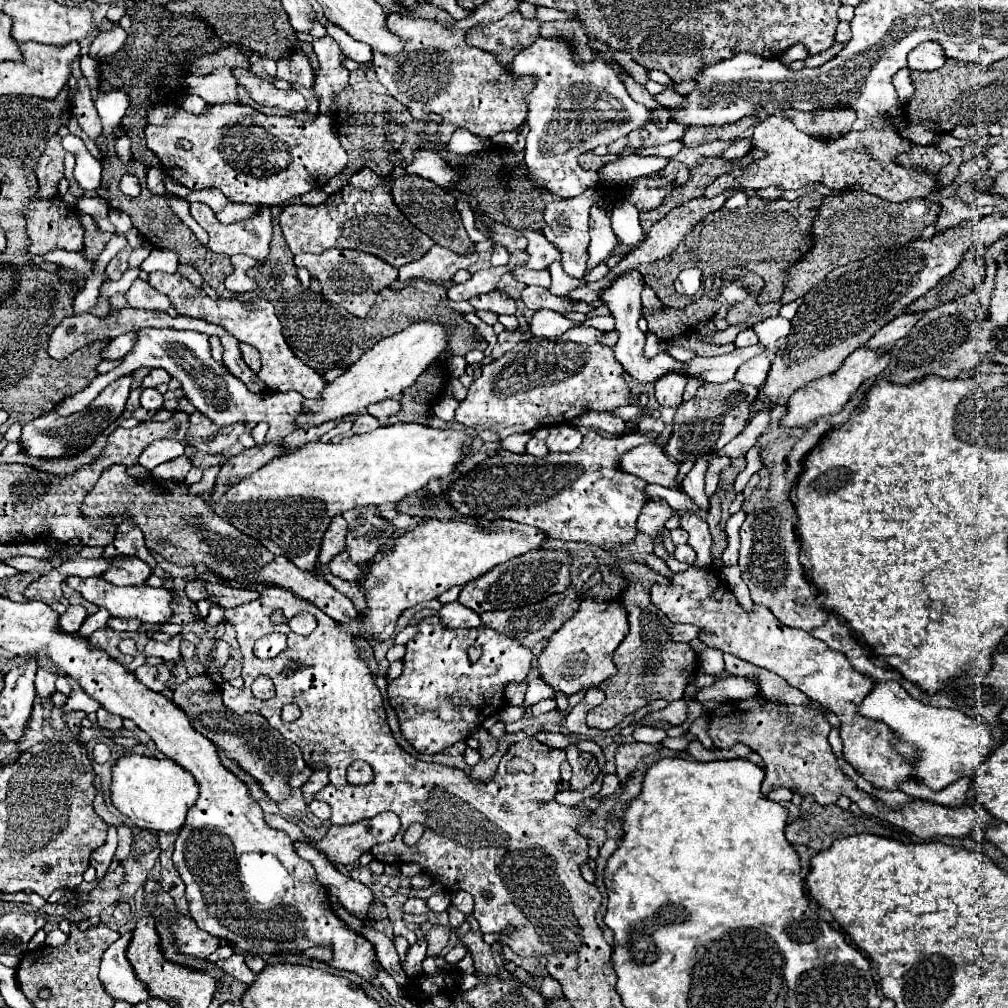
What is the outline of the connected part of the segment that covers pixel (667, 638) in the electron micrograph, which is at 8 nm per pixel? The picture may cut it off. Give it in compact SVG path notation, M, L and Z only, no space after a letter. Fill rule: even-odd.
M619 560L617 568L627 578L627 588L623 590L621 598L629 614L631 630L613 654L617 674L599 684L599 688L605 692L605 700L587 714L587 724L597 730L615 728L627 714L637 712L639 708L651 704L657 698L663 698L667 702L683 698L689 680L697 674L699 668L697 652L693 652L689 644L671 640L673 622L669 622L663 612L659 612L659 608L651 602L651 586L667 584L669 580L653 572L649 566L631 560Z

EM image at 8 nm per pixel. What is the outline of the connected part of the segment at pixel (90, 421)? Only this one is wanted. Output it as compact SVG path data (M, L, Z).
M125 376L121 380L111 382L91 404L87 410L73 414L69 418L61 418L61 424L55 424L55 428L51 430L43 430L39 428L35 438L21 438L21 444L25 448L25 452L29 452L31 456L39 456L39 458L59 458L59 456L69 456L69 454L77 454L79 450L91 446L93 438L103 432L111 422L115 422L123 408L125 408L125 400L129 396L131 390L131 376Z

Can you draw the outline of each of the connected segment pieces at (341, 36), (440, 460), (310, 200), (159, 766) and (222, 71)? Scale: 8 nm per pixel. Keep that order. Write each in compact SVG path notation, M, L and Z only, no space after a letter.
M327 22L327 24L325 24L325 30L327 30L327 34L333 36L335 42L343 48L343 52L345 52L347 58L351 58L351 60L355 60L355 62L367 62L367 60L373 58L373 52L371 52L371 48L369 48L367 44L357 42L355 38L351 38L343 28L335 26L333 22Z
M393 424L393 426L379 426L377 430L361 436L345 436L341 442L323 444L311 442L303 448L273 458L269 464L253 472L251 476L243 478L235 486L227 490L223 500L211 504L217 516L223 516L235 528L245 532L247 536L259 540L267 546L275 556L285 556L297 568L317 574L317 558L323 534L335 516L345 512L347 508L355 506L381 506L381 504L397 504L405 496L421 490L431 480L441 480L453 472L457 466L471 454L471 444L475 436L467 434L465 430L453 428L433 428L423 424Z
M322 188L312 190L306 194L299 196L299 204L316 206L319 205L328 198L328 195L323 191Z
M127 754L113 766L111 800L119 812L131 818L139 828L151 832L175 832L183 826L187 810L199 796L199 784L195 778L171 758L147 758Z
M217 68L209 76L191 74L187 78L187 86L191 94L201 96L209 106L213 104L237 104L237 78L233 76L231 68Z

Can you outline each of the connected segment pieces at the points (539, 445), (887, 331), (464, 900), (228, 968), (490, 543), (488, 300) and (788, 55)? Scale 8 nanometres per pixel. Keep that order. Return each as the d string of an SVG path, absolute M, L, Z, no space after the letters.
M531 438L531 440L529 440L529 444L527 444L527 452L533 454L533 456L537 456L537 458L543 458L543 456L549 454L545 440L539 440L539 438Z
M901 312L897 318L893 318L889 324L885 324L865 346L869 348L889 348L893 346L899 338L907 336L911 328L921 320L922 313Z
M457 890L457 892L451 892L451 904L455 908L459 908L465 916L471 916L473 914L473 896L465 890Z
M233 954L233 956L227 958L225 962L217 962L217 966L223 968L225 972L233 974L237 980L247 982L247 984L251 984L251 980L255 980L255 976L257 976L255 972L251 972L251 970L247 968L247 964L245 964L245 954Z
M425 520L397 538L395 548L387 556L375 558L369 564L361 586L369 604L369 612L363 616L363 628L373 640L387 640L394 633L395 622L403 610L439 598L445 590L463 586L515 556L539 550L547 540L549 536L539 528L511 520L493 520L483 530L461 520Z
M491 290L489 294L483 296L475 296L469 300L471 306L475 306L477 310L491 310L495 314L515 314L517 306L515 300L509 298L505 292L501 290Z
M789 48L789 50L783 52L781 62L783 62L783 64L789 64L789 62L793 62L793 60L805 60L807 56L809 56L809 50L807 50L807 48Z

